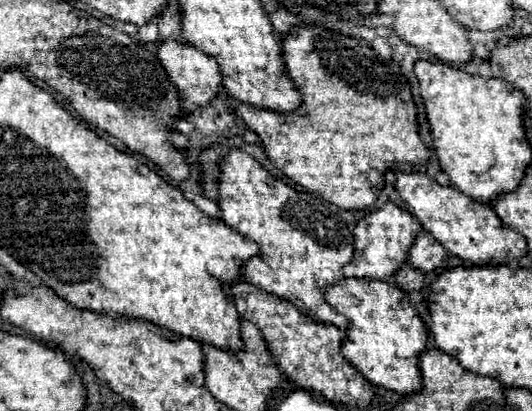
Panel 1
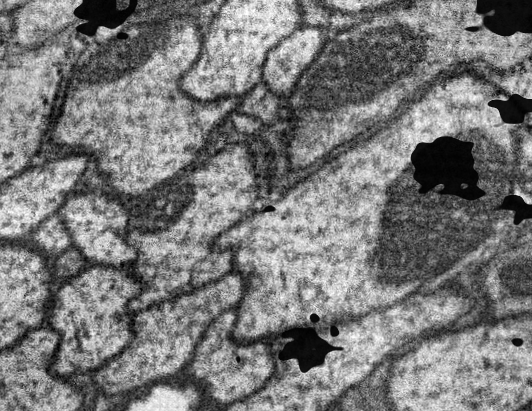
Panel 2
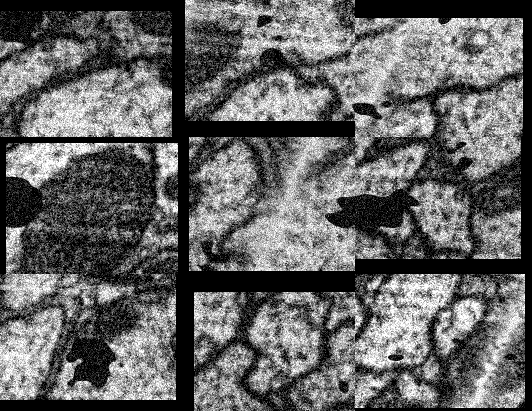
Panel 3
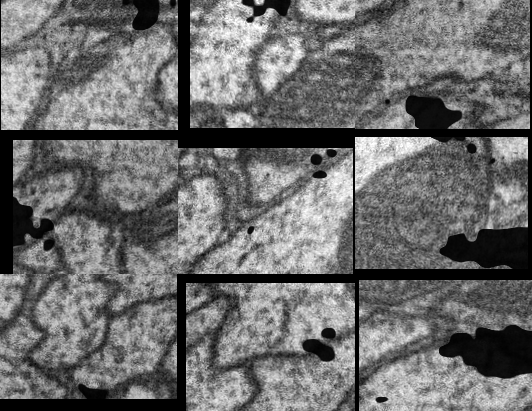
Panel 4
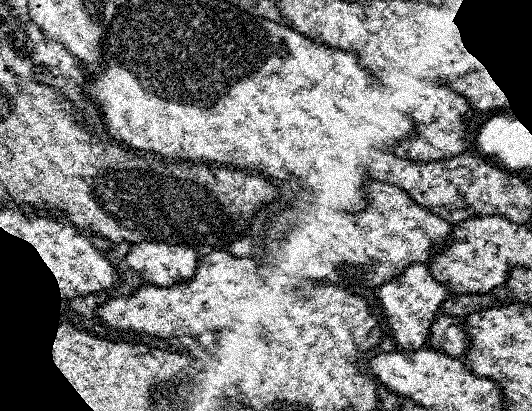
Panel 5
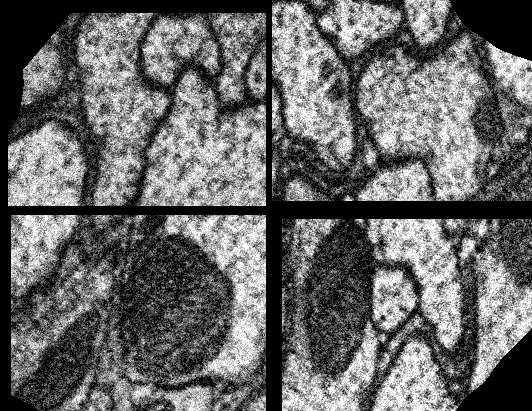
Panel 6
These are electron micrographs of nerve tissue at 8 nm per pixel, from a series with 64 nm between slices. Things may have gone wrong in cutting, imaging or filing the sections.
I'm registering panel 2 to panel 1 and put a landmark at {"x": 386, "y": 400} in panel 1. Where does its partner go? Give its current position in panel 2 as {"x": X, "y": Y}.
{"x": 96, "y": 379}

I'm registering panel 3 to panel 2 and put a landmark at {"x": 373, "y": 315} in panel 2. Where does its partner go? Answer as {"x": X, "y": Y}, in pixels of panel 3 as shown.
{"x": 16, "y": 56}

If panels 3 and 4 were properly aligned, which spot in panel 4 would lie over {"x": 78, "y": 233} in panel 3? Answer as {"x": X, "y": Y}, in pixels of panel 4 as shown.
{"x": 414, "y": 226}

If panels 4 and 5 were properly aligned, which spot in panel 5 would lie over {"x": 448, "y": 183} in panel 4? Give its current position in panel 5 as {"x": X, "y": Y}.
{"x": 134, "y": 38}

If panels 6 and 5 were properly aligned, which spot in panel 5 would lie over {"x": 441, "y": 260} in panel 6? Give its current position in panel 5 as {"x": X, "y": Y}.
{"x": 200, "y": 322}

